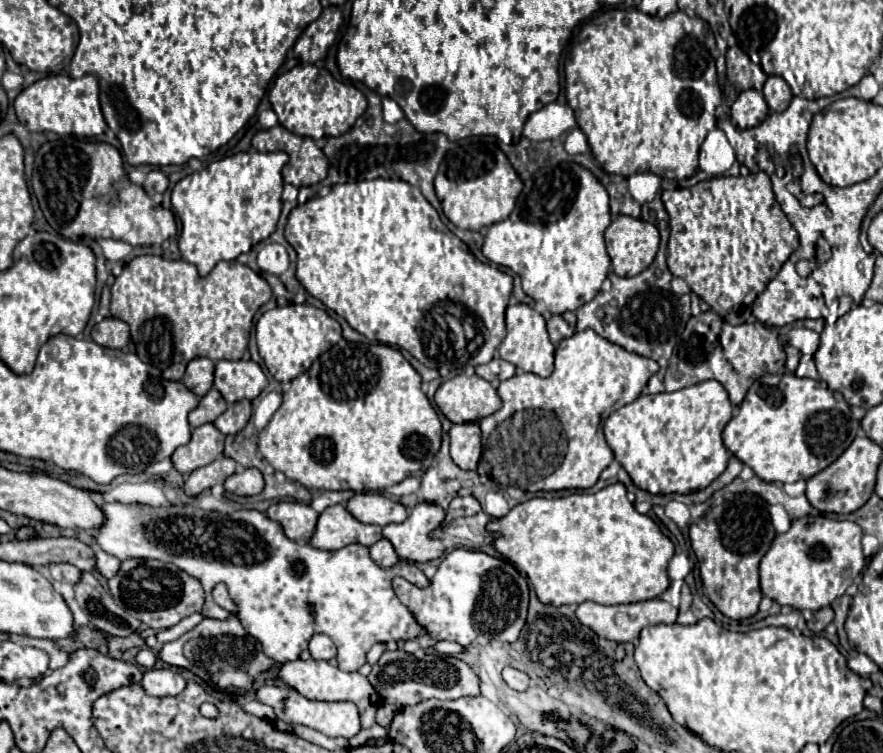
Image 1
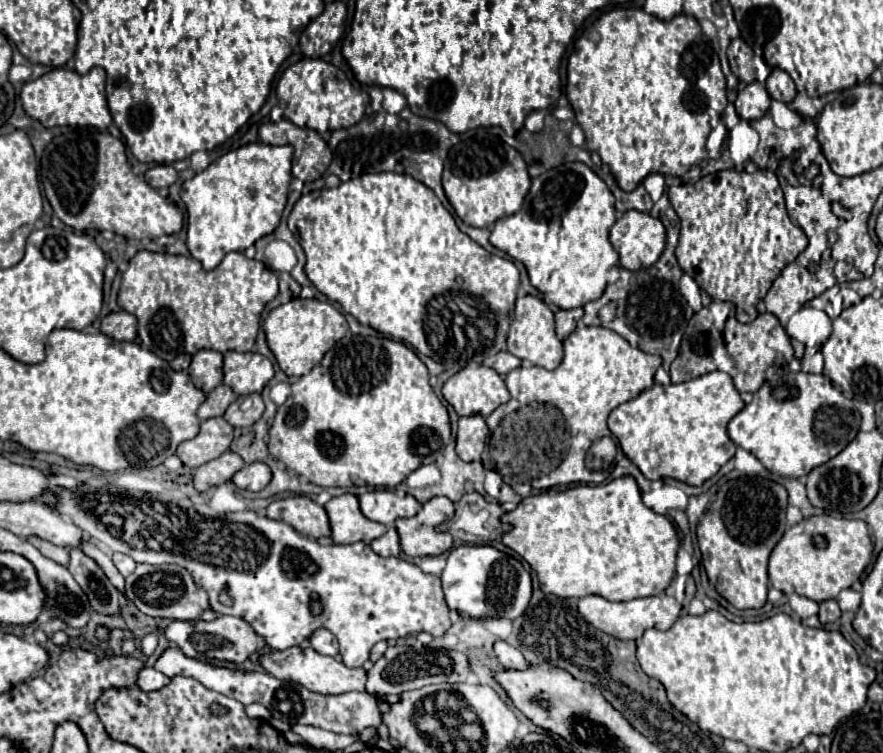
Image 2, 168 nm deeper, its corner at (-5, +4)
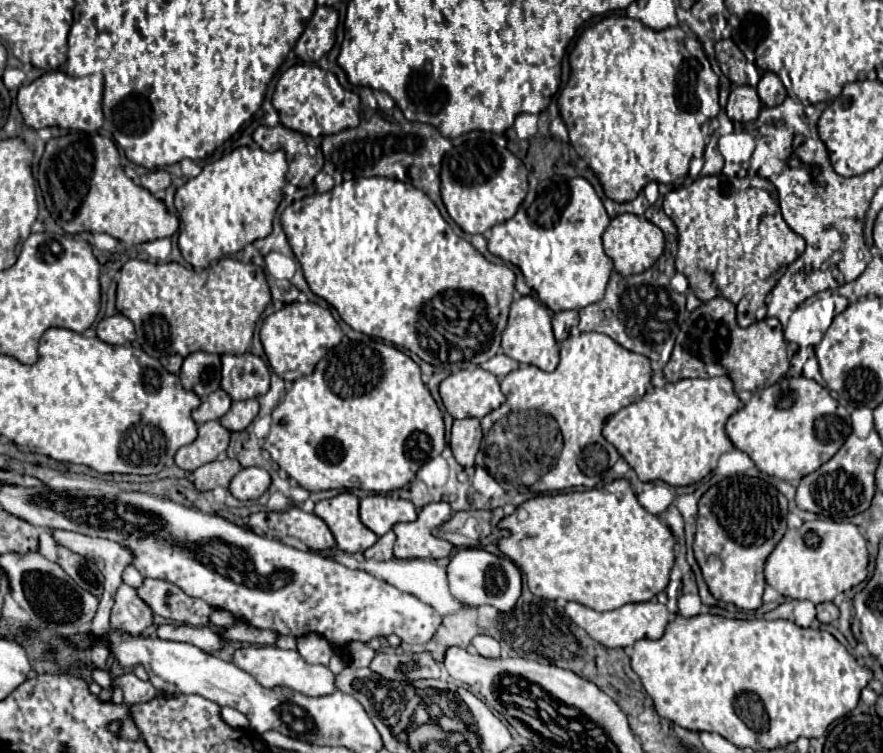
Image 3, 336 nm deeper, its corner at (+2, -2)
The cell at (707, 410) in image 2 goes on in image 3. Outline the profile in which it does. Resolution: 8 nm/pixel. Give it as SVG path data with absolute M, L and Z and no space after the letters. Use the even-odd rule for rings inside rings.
M728 377L680 379L660 389L650 389L636 403L620 409L604 425L604 439L612 443L640 481L664 481L668 485L692 485L704 479L722 453L734 449L724 425L744 403L734 393Z

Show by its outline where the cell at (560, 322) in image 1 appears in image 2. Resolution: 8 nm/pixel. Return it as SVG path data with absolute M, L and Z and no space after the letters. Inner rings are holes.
M577 307L577 309L567 309L567 311L557 311L555 313L555 325L557 325L557 337L559 339L565 339L569 337L569 333L575 331L577 327L577 321L583 317L583 309Z

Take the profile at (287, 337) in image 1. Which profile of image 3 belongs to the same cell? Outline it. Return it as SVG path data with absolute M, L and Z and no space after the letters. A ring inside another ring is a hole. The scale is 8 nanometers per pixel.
M290 303L280 311L268 315L260 329L260 339L274 373L286 381L296 381L304 375L310 375L316 363L326 355L328 349L336 347L342 341L344 333L338 321L332 317L330 309L320 307L318 303Z

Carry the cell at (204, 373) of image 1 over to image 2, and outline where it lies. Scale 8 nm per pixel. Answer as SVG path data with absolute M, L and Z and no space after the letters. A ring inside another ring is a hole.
M197 351L189 365L189 375L193 385L197 385L203 393L213 391L223 381L223 355L219 351Z

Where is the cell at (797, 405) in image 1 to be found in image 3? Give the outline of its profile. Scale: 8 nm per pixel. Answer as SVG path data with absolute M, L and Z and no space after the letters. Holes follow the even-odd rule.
M790 377L782 379L782 383L774 383L762 391L756 391L752 399L728 419L726 433L740 451L750 455L760 471L784 481L798 481L804 475L816 471L842 447L846 435L850 435L850 413L830 397L826 387L806 377Z

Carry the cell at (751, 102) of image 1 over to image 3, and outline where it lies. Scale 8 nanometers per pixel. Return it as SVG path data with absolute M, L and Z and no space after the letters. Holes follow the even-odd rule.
M742 85L742 87L734 87L730 91L726 113L732 121L738 121L738 123L754 121L758 117L760 109L762 109L762 103L760 103L760 97L754 87Z

